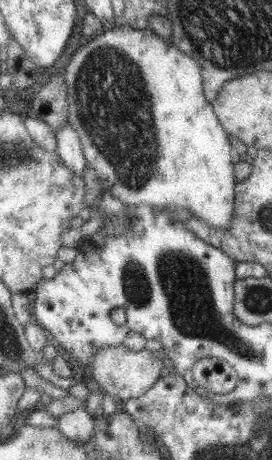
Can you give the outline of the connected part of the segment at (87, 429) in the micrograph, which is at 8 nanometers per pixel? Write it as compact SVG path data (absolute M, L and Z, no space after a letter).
M81 406L66 412L59 417L57 428L67 439L79 443L89 443L94 441L95 423L97 418Z

